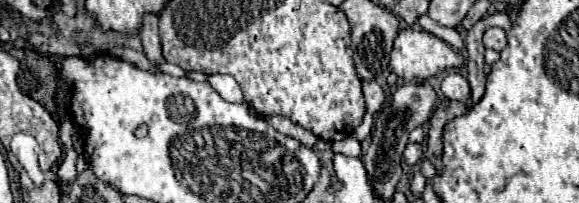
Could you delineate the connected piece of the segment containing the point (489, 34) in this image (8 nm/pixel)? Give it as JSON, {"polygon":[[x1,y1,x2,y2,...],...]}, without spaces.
{"polygon":[[488,28,482,36,482,42,486,48,492,48,496,52,500,52,506,46,506,34,502,28]]}

